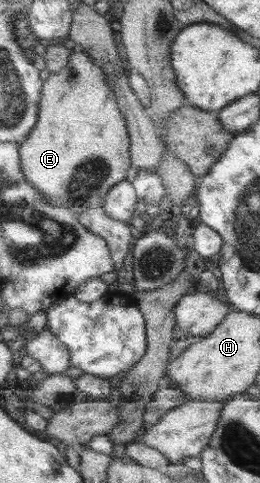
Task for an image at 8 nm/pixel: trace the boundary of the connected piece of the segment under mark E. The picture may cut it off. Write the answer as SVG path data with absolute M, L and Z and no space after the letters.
M75 52L67 67L46 79L40 102L40 118L32 135L20 144L22 170L26 178L53 203L71 209L77 217L103 208L109 191L125 180L132 164L132 141L127 120L121 115L116 92L109 87L105 71L93 61L88 52Z

